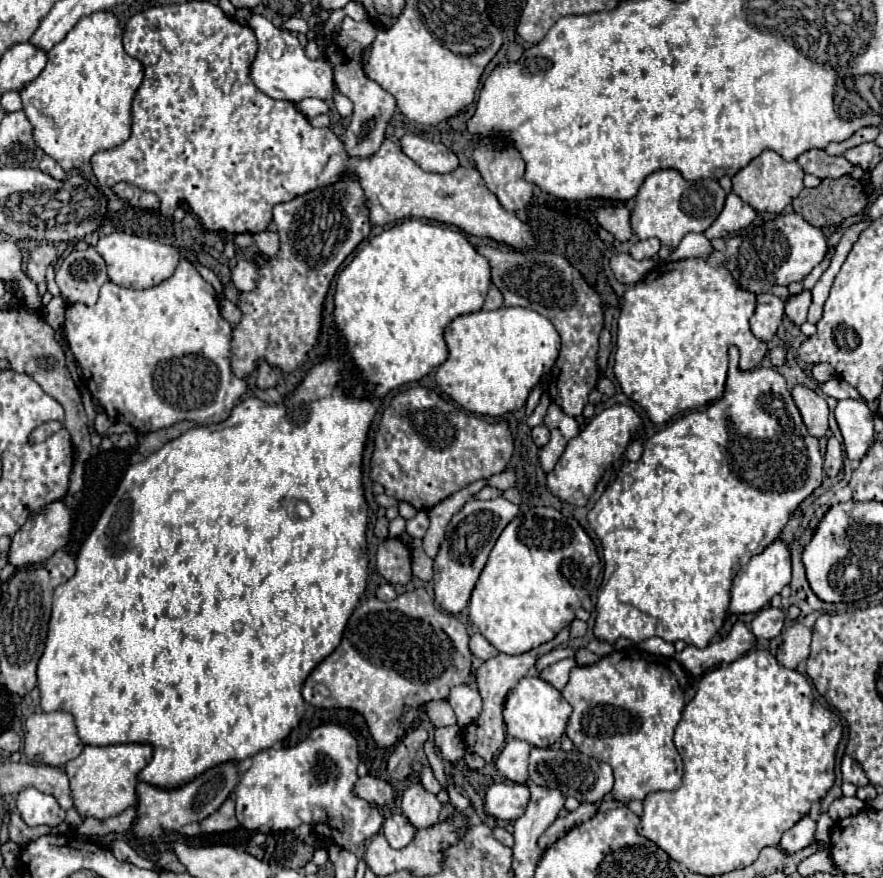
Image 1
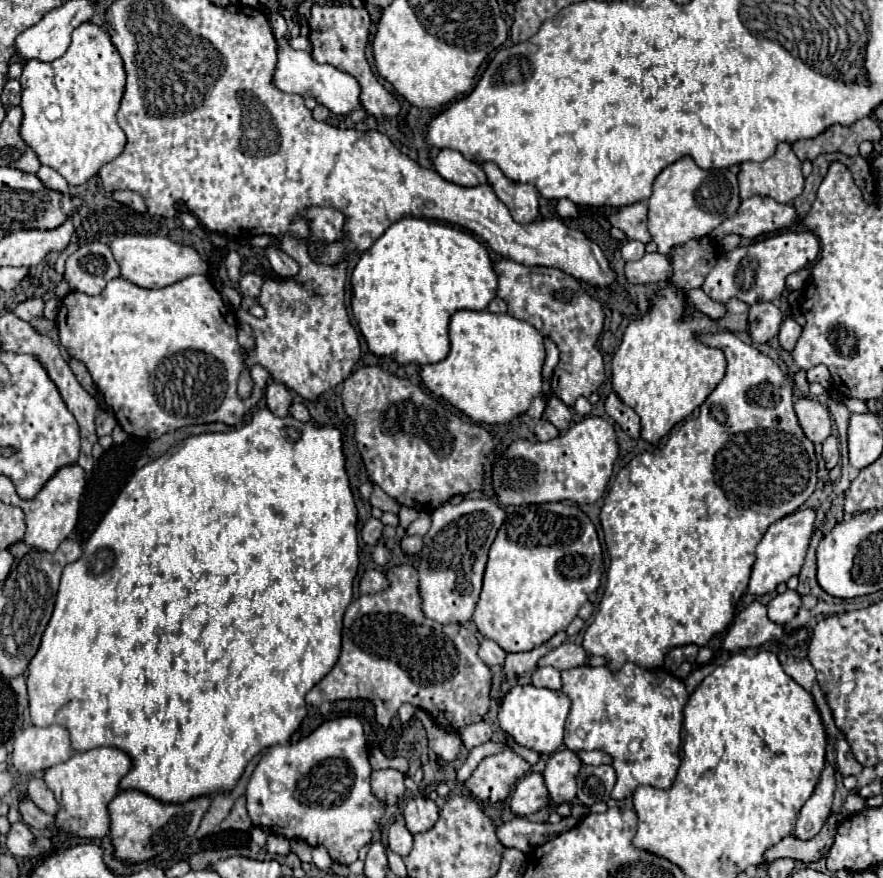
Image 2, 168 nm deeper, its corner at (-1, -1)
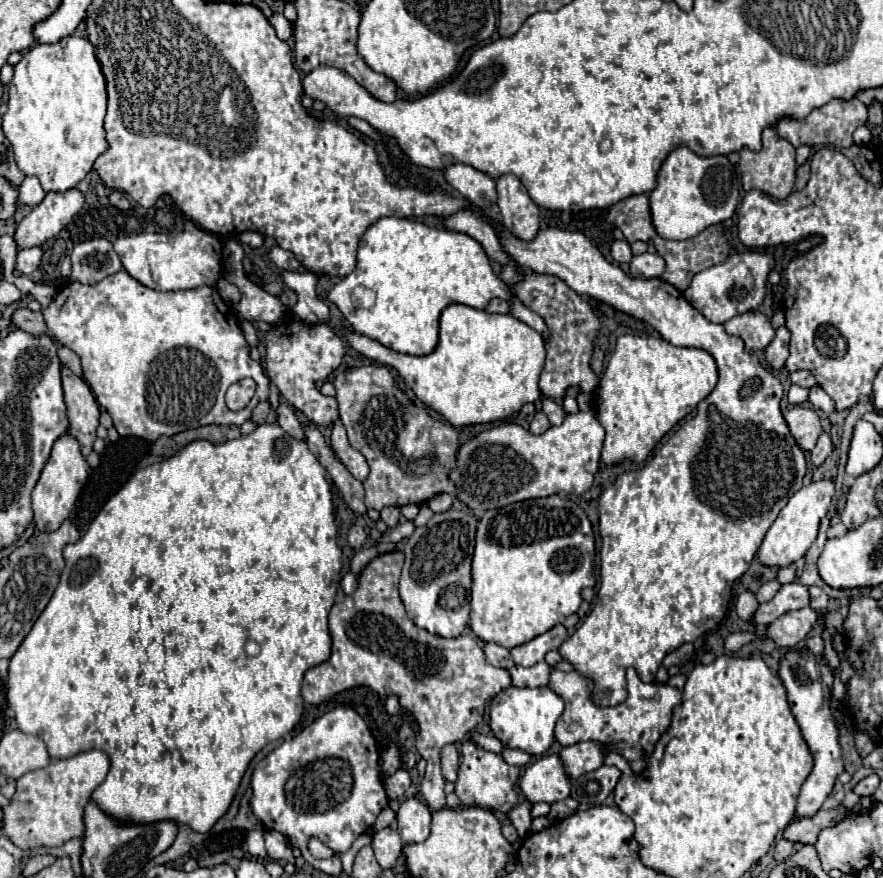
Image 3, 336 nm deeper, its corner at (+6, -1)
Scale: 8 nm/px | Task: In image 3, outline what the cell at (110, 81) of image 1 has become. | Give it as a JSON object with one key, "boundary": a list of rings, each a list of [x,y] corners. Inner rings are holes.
{"boundary":[[[70,35],[70,37],[64,37],[62,41],[54,43],[54,45],[34,45],[30,47],[20,63],[14,67],[14,79],[12,83],[8,85],[8,111],[4,115],[4,135],[8,137],[12,149],[14,149],[14,157],[16,157],[16,163],[18,167],[26,173],[26,175],[36,175],[44,187],[44,191],[68,191],[72,187],[76,187],[90,171],[92,171],[92,165],[94,161],[108,149],[108,141],[106,141],[106,131],[104,131],[104,117],[106,117],[106,99],[108,99],[108,93],[106,93],[106,77],[102,73],[102,63],[98,61],[96,57],[96,47],[86,39],[86,37],[76,37],[76,35]]]}

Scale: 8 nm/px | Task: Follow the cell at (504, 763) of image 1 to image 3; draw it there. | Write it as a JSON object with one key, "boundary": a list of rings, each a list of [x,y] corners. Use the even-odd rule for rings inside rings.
{"boundary":[[[466,741],[460,749],[460,767],[456,779],[456,795],[462,805],[478,805],[494,811],[508,813],[516,803],[516,781],[520,777],[520,769],[508,765],[502,755],[478,749],[472,741]]]}

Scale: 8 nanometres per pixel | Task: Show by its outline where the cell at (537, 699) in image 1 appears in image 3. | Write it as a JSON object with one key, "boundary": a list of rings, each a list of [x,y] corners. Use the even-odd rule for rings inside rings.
{"boundary":[[[508,687],[500,691],[490,703],[490,729],[506,747],[522,749],[540,757],[554,743],[554,723],[564,711],[564,701],[550,687]]]}

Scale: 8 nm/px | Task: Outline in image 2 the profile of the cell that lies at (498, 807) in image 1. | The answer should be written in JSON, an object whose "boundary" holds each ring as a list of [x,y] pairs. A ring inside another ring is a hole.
{"boundary":[[[529,773],[517,783],[511,795],[509,807],[513,813],[521,817],[529,817],[537,813],[539,809],[543,809],[547,801],[549,801],[549,795],[547,795],[547,787],[543,781],[543,773]]]}

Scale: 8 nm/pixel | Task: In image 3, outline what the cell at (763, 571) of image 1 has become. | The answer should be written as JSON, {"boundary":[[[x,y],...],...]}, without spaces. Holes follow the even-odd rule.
{"boundary":[[[832,481],[810,483],[810,485],[802,487],[800,491],[796,491],[796,495],[792,495],[792,499],[786,503],[786,507],[778,513],[772,527],[766,531],[764,541],[758,549],[758,561],[766,567],[784,569],[790,563],[794,563],[796,559],[802,559],[806,549],[814,543],[814,539],[818,535],[818,525],[830,507],[832,495],[834,495],[834,483]]]}

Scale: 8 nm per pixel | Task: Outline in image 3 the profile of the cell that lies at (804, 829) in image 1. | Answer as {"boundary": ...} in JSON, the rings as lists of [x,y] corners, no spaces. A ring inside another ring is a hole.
{"boundary":[[[788,651],[786,657],[780,661],[778,675],[788,691],[788,701],[790,701],[792,713],[794,713],[794,717],[802,729],[802,735],[814,755],[814,769],[808,775],[808,779],[804,781],[800,797],[798,797],[798,805],[796,805],[796,817],[810,819],[820,811],[824,799],[830,795],[830,791],[834,787],[836,777],[844,771],[840,745],[838,745],[838,729],[832,721],[832,711],[828,705],[834,679],[832,679],[828,661],[816,659],[810,651]]]}

